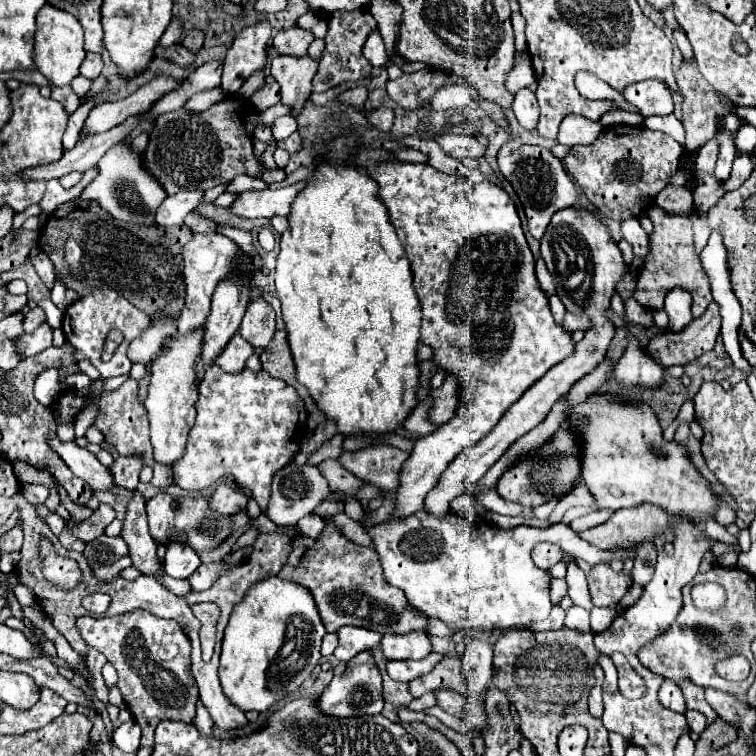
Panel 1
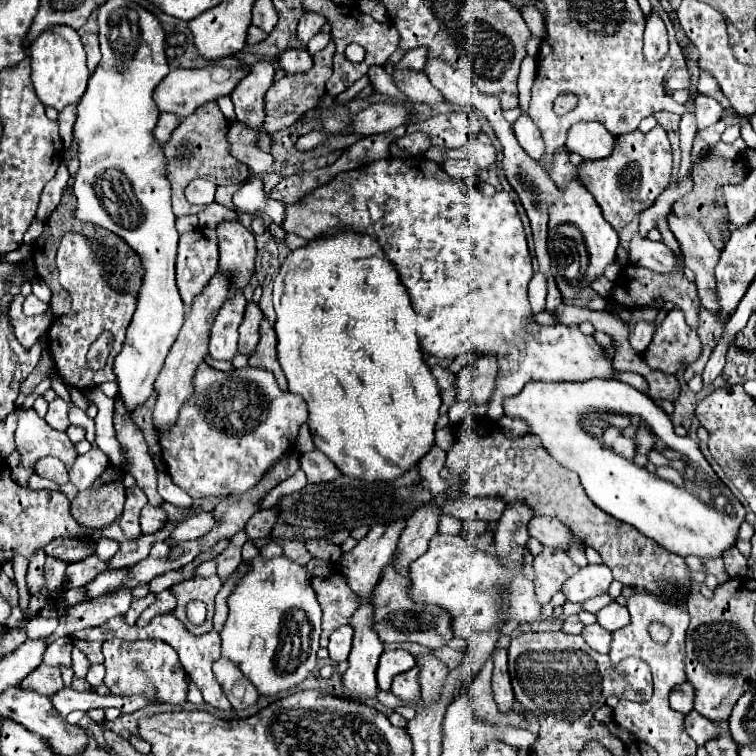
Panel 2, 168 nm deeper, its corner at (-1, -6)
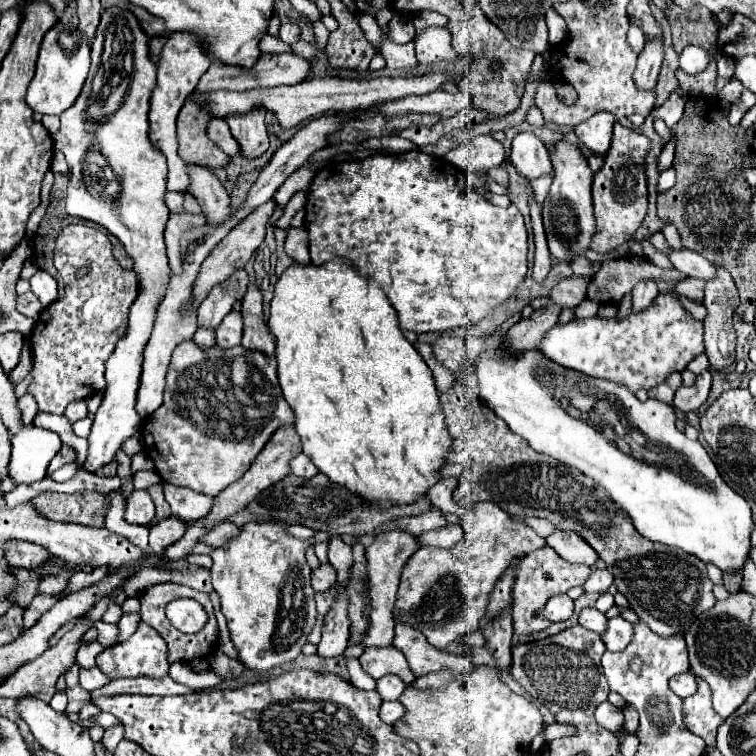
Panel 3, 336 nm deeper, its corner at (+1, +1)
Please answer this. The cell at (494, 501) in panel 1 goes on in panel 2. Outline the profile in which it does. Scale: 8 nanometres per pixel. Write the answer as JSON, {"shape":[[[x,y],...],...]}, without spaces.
{"shape":[[[532,517],[528,523],[528,533],[542,545],[556,549],[566,549],[570,541],[570,529],[552,517]]]}

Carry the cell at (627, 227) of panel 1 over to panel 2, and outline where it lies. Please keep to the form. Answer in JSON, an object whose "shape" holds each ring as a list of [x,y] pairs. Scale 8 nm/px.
{"shape":[[[636,233],[630,241],[630,263],[636,263],[638,267],[648,267],[656,273],[676,271],[674,253],[664,243],[650,241],[640,233]]]}

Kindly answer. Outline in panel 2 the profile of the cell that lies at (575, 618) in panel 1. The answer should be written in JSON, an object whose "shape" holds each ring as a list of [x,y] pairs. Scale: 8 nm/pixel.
{"shape":[[[598,623],[586,625],[584,631],[580,633],[584,637],[584,641],[598,653],[608,653],[610,649],[610,633],[606,629],[602,629]]]}

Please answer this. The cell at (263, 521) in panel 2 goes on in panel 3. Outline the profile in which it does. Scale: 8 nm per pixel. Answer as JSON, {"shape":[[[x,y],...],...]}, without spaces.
{"shape":[[[220,522],[220,524],[216,524],[216,528],[212,528],[200,542],[206,544],[206,546],[212,546],[212,548],[218,548],[218,546],[226,544],[232,536],[236,536],[238,530],[240,530],[240,528],[234,526],[234,524],[230,524],[230,522]]]}

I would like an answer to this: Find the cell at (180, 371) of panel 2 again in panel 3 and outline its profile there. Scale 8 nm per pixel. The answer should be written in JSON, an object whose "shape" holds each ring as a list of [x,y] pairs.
{"shape":[[[274,198],[268,200],[266,204],[258,206],[258,208],[256,208],[250,216],[246,216],[236,228],[232,228],[230,234],[212,250],[212,254],[204,260],[204,264],[202,264],[202,268],[200,268],[200,274],[198,274],[198,278],[196,278],[196,284],[194,284],[194,306],[198,306],[198,304],[204,300],[204,296],[210,292],[210,288],[212,288],[214,284],[220,284],[220,282],[226,280],[234,270],[242,268],[242,266],[248,262],[248,258],[254,254],[254,250],[264,242],[266,226],[268,226],[268,220],[270,220],[274,208],[276,208]]]}

